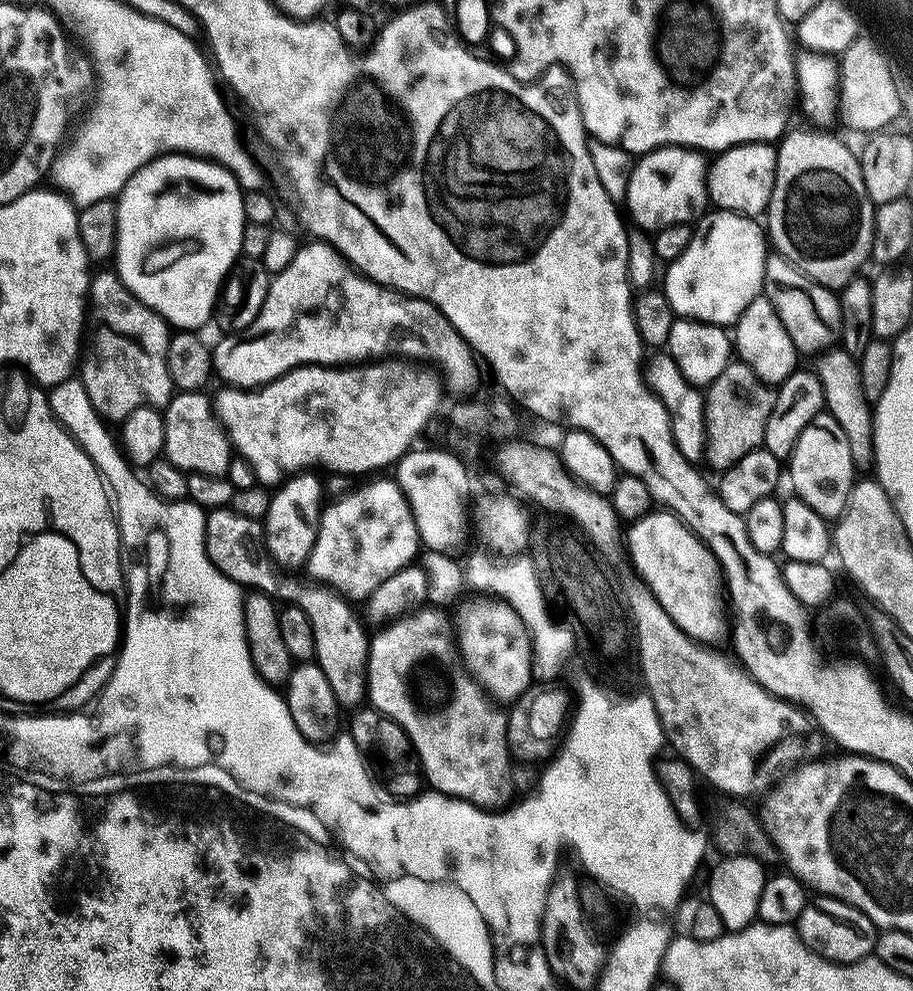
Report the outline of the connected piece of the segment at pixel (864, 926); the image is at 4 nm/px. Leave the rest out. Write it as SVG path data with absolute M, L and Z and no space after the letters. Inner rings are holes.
M817 895L802 910L798 921L800 941L812 952L817 952L823 960L834 964L853 964L867 960L873 955L878 929L866 914L854 906L834 899L833 896Z

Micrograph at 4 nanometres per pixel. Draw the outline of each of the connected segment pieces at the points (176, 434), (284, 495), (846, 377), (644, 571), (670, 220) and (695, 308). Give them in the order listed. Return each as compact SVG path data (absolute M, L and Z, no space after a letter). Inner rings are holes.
M197 390L195 392L181 392L177 391L173 395L172 401L168 403L168 407L163 409L162 415L164 417L164 425L166 426L166 442L164 443L163 455L171 462L174 466L178 466L184 473L197 472L198 474L210 474L211 476L223 476L227 473L230 462L234 455L234 449L232 447L232 441L229 439L228 431L224 428L223 421L217 415L214 407L214 400L211 395L207 396L207 391Z
M304 470L299 474L289 475L272 492L270 510L262 521L270 554L285 566L303 565L307 561L318 534L320 513L326 504L324 488L320 485L319 478L311 476L309 472L311 471Z
M832 346L815 357L814 371L818 382L822 384L824 406L828 413L836 419L838 426L846 430L846 439L850 441L850 454L854 458L857 469L871 469L872 458L872 418L874 415L870 403L863 396L860 381L860 365L857 357L844 351L843 347Z
M649 510L644 516L631 521L627 528L628 552L632 555L632 564L636 567L637 574L640 575L637 577L651 590L666 614L674 618L676 625L686 635L701 642L711 641L712 628L720 624L720 612L716 609L716 596L712 593L712 576L704 565L704 545L674 513L667 510Z
M669 146L643 153L635 161L628 179L626 205L630 220L632 215L633 222L640 227L637 229L655 234L659 228L691 221L691 216L701 211L699 208L706 204L706 160L703 158L691 148Z
M712 210L709 216L703 216L699 217L700 225L695 225L690 246L686 246L680 257L667 265L668 273L664 276L662 295L677 317L732 326L742 314L742 310L746 310L746 306L750 306L750 302L754 302L754 298L761 295L764 287L764 263L770 244L759 219L723 210Z

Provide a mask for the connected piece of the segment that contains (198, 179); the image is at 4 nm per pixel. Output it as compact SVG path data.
M167 154L157 156L156 159L144 164L121 189L116 200L118 210L118 242L116 243L116 254L114 257L114 271L120 277L120 281L125 284L142 303L150 306L157 312L163 320L176 330L200 330L200 327L212 316L212 311L216 308L216 295L220 292L220 287L224 284L224 279L228 276L228 271L232 268L236 256L241 255L242 230L245 226L244 219L244 192L240 184L235 180L234 174L216 161L205 158L202 155L189 154Z

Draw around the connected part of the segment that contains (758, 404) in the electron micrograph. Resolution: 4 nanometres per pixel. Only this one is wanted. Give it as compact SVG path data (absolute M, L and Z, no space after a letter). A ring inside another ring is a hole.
M729 362L716 381L707 385L704 397L708 430L707 463L712 463L717 470L723 470L761 447L766 422L770 418L770 410L774 410L775 401L776 388L773 385L763 380L750 366Z

